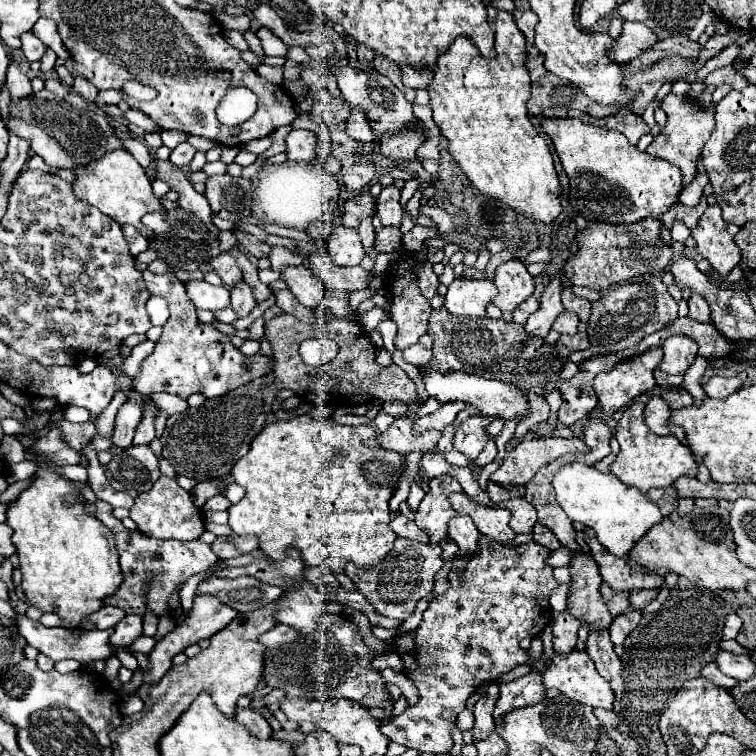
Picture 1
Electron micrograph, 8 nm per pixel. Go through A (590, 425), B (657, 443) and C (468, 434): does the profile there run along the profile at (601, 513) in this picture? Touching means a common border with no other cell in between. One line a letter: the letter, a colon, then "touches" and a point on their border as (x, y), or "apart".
A: touches (587, 463)
B: touches (626, 483)
C: apart

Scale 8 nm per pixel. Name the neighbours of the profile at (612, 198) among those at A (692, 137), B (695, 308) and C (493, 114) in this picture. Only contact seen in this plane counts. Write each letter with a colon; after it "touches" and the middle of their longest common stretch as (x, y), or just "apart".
A: touches (670, 163)
B: apart
C: touches (545, 136)

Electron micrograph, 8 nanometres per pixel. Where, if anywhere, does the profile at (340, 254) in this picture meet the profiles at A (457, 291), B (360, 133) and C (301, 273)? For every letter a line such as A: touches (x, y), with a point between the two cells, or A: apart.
A: apart
B: apart
C: apart

